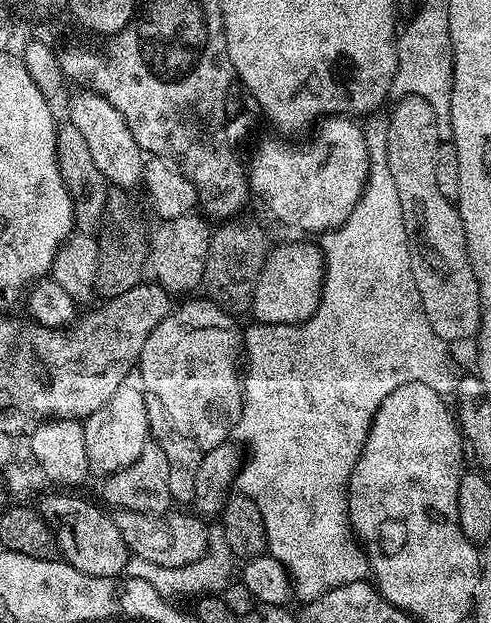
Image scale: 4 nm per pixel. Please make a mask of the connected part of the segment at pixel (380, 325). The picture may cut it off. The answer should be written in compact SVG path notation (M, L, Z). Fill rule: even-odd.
M369 115L364 118L363 128L365 130L365 138L367 139L367 151L369 152L369 177L365 180L365 187L361 190L361 197L355 203L353 213L347 215L347 219L343 224L338 225L335 229L330 229L320 238L319 248L325 255L325 281L321 285L321 302L316 313L312 313L308 319L302 321L300 325L263 325L260 323L250 324L250 329L247 328L243 333L243 388L241 390L241 414L237 420L236 436L241 436L243 440L249 444L249 453L244 458L241 472L238 473L235 482L236 488L245 496L251 498L255 503L255 507L259 507L259 511L263 515L263 527L267 531L267 553L268 556L274 557L280 565L285 566L289 570L289 576L293 578L293 588L295 590L296 600L301 603L308 603L319 599L327 591L331 591L335 587L343 587L349 581L363 581L370 576L369 559L365 555L364 549L361 548L353 531L353 526L349 523L349 476L355 467L355 463L359 459L359 455L363 451L363 443L369 434L369 424L373 421L373 413L379 407L379 403L383 403L383 399L387 399L387 395L391 395L391 391L395 391L395 387L403 387L403 383L427 383L436 388L437 392L442 395L453 395L457 391L457 378L459 370L453 362L453 357L449 354L450 346L443 340L439 339L439 335L435 335L435 331L431 331L431 323L427 323L427 315L421 306L419 299L419 291L415 287L415 279L411 271L411 255L409 254L409 236L405 230L403 223L403 207L399 207L399 194L395 191L395 179L391 179L391 167L387 167L387 143L389 142L389 119L388 116Z

